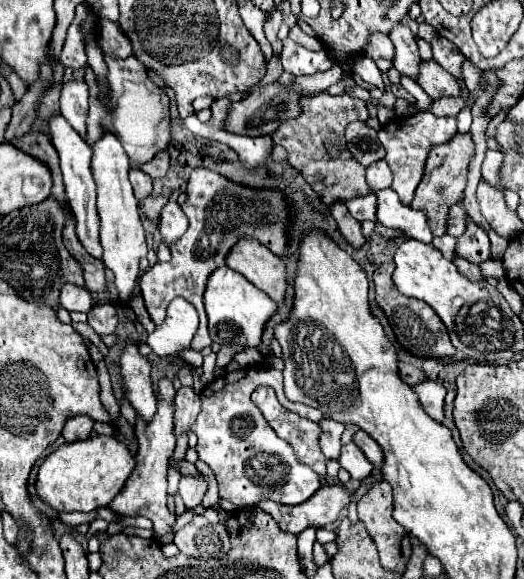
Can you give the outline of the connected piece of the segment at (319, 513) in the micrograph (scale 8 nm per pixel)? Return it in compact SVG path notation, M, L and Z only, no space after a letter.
M327 484L319 488L303 506L283 506L277 502L261 502L259 508L267 510L279 528L301 534L307 528L321 528L333 524L343 510L351 504L353 492L343 484Z

